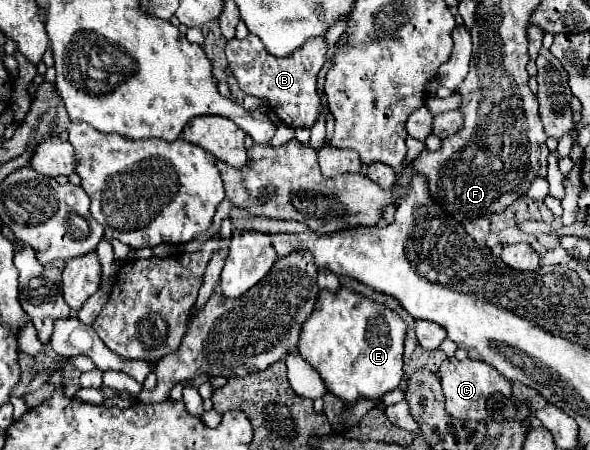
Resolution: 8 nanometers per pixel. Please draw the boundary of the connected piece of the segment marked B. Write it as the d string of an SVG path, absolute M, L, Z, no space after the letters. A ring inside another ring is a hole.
M248 34L244 40L232 38L226 44L226 58L232 70L244 70L238 76L238 84L246 94L268 100L270 109L286 126L293 129L312 128L320 116L320 96L316 92L316 80L320 68L326 62L326 50L328 44L326 36L322 34L308 38L302 48L292 52L289 57L277 58L266 52L264 44L254 34Z

